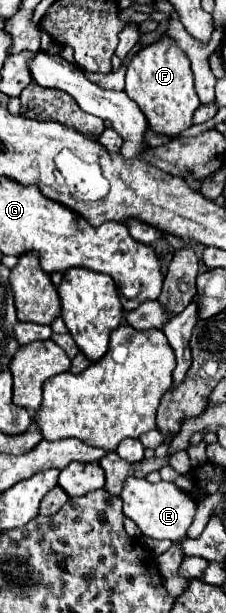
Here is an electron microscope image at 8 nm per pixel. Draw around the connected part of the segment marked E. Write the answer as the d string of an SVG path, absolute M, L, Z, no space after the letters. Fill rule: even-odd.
M131 476L125 482L121 500L123 500L123 514L133 518L139 530L149 538L167 538L171 542L181 542L187 538L187 530L197 514L197 502L185 490L165 480L151 484L145 478Z

